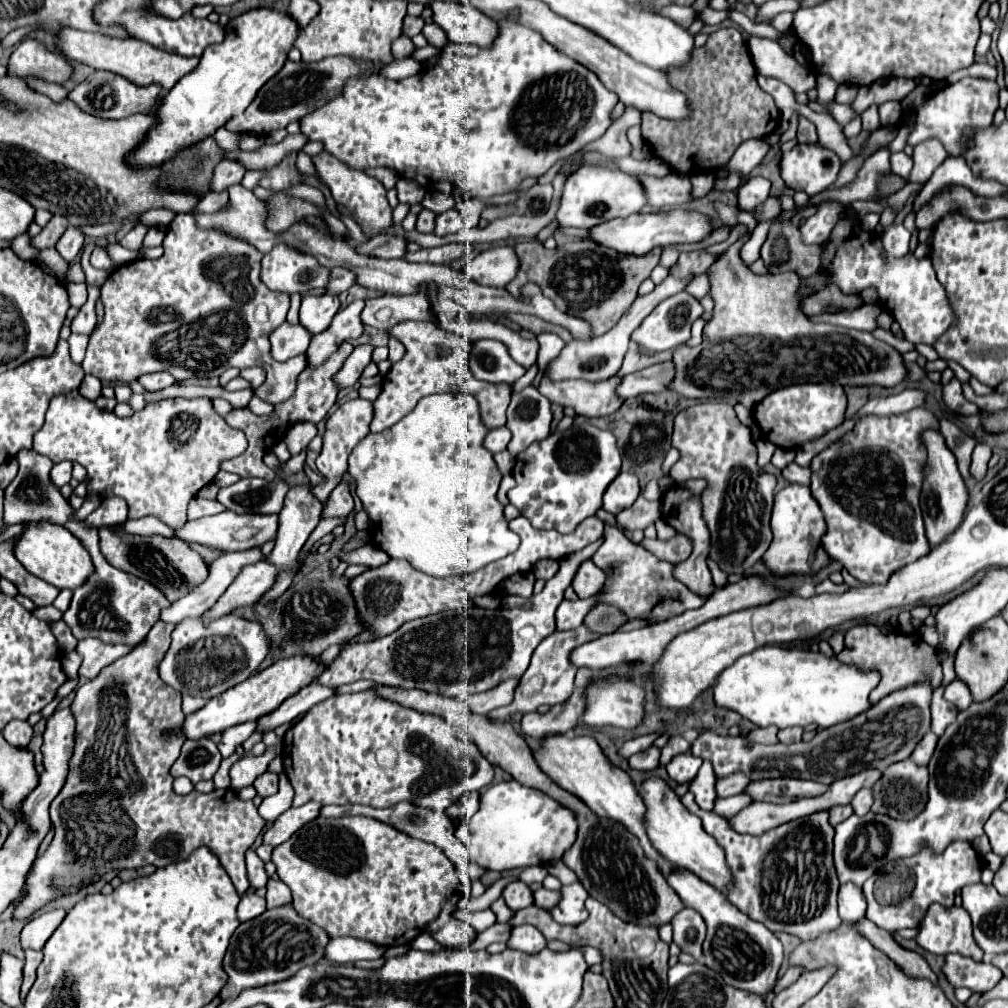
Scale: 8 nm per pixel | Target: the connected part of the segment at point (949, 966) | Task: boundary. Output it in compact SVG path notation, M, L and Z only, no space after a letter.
M948 954L944 960L942 972L954 988L964 986L974 994L984 994L1002 980L1002 972L992 964L974 962L956 954Z

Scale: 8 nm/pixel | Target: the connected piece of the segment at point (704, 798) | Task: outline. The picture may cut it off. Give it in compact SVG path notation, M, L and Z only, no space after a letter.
M704 760L698 776L690 784L690 792L696 796L696 804L702 810L712 810L716 802L716 774L714 768L710 766L710 760Z

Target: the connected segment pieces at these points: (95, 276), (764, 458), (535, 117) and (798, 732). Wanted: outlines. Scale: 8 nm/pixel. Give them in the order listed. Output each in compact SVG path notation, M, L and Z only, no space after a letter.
M89 244L83 247L80 264L85 273L86 283L94 284L101 288L112 271L97 270L91 267L91 264L89 263L89 251L91 251L91 247L95 247L95 245Z
M758 440L758 442L756 442L756 448L758 448L758 466L764 468L764 466L770 462L776 446L774 446L770 440Z
M512 12L512 16L508 20L498 22L500 26L500 34L494 40L494 46L488 50L480 50L472 44L446 44L438 56L438 64L432 68L422 70L416 76L410 76L406 80L388 80L384 76L368 76L368 78L352 78L348 80L344 92L340 96L336 96L334 100L330 100L328 104L324 104L322 108L318 108L312 114L306 114L300 122L302 126L302 134L310 140L310 142L322 142L326 152L332 154L334 158L342 160L344 164L348 164L354 170L368 170L368 168L378 168L378 166L388 166L392 170L396 170L402 178L414 180L418 182L422 188L426 190L436 190L436 192L462 192L462 194L470 194L472 198L480 198L480 196L494 196L494 194L504 194L514 190L524 178L528 176L542 176L550 170L550 166L554 166L562 156L570 156L574 152L578 152L580 148L584 148L588 142L598 140L600 136L604 136L604 132L610 128L612 124L612 110L618 104L618 96L614 92L610 92L594 72L590 72L588 68L584 68L582 64L578 64L576 60L572 60L570 56L566 56L564 52L560 52L558 48L554 48L550 42L546 42L538 32L520 26L514 22L518 12Z
M786 728L786 730L780 730L778 732L778 742L782 744L794 744L794 742L800 742L802 740L802 728Z

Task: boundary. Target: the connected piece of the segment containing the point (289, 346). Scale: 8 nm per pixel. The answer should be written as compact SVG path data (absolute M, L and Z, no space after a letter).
M284 322L280 328L276 328L270 334L270 342L272 342L272 356L278 362L286 362L298 354L304 354L310 346L310 338L314 334L310 334L302 324L290 324Z

